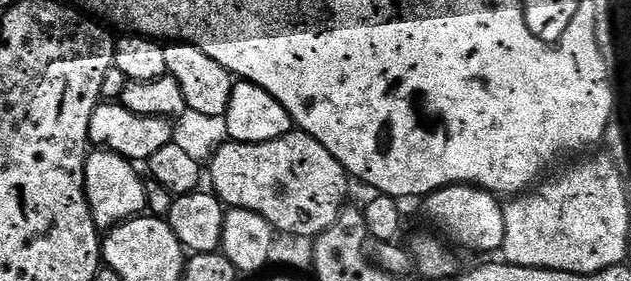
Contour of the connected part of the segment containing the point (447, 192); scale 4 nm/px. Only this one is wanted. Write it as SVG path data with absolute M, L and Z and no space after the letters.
M448 185L446 188L437 189L435 192L430 193L428 197L424 200L423 205L425 205L425 209L427 211L427 215L430 221L443 233L442 236L445 236L450 242L455 241L457 244L471 249L473 251L477 251L479 253L489 253L491 251L500 252L505 246L506 239L506 221L505 221L505 211L502 202L500 201L494 194L487 192L485 189L481 189L477 186L473 185Z

